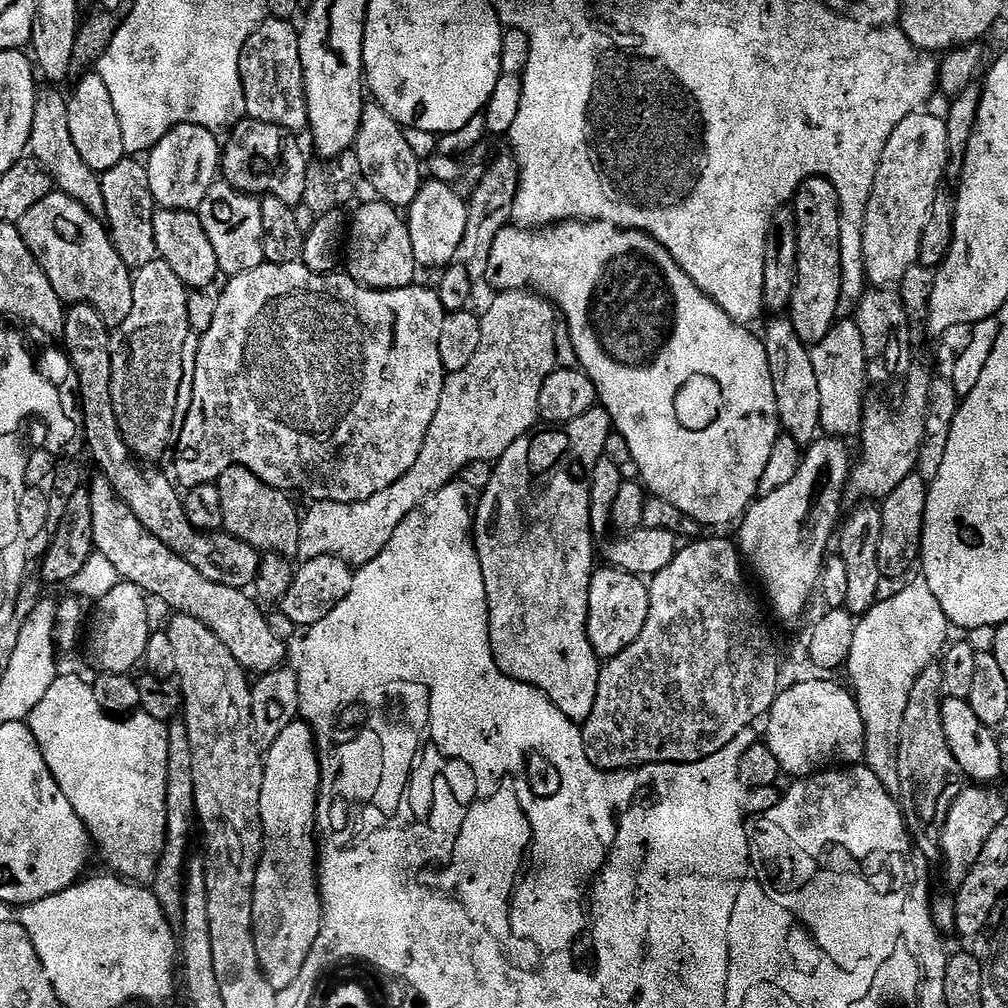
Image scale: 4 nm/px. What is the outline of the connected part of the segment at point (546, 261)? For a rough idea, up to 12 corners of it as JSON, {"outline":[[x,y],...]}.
{"outline":[[653,236],[494,238],[655,499],[743,517],[782,435],[761,337]]}

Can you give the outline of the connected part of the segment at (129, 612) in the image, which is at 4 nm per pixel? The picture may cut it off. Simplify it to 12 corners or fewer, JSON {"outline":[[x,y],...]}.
{"outline":[[121,582],[91,613],[101,673],[131,673],[154,625],[149,597]]}

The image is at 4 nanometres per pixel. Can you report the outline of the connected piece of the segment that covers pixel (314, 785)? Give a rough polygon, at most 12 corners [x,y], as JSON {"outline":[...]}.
{"outline":[[301,719],[264,756],[252,937],[286,990],[320,933],[304,872],[320,753]]}

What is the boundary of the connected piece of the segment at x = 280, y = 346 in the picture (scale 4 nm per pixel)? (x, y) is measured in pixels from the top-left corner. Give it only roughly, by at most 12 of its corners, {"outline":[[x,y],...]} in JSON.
{"outline":[[231,277],[176,448],[353,504],[422,454],[439,291]]}

